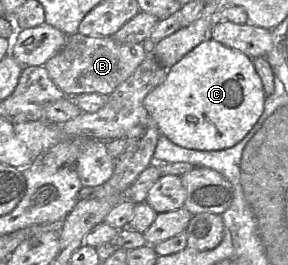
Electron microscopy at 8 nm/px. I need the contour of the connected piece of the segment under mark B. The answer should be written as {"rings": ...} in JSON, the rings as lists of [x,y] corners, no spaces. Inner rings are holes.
{"rings":[[[67,36],[64,46],[43,66],[54,84],[67,97],[81,94],[110,95],[130,77],[146,56],[141,43],[119,44],[112,37]]]}

